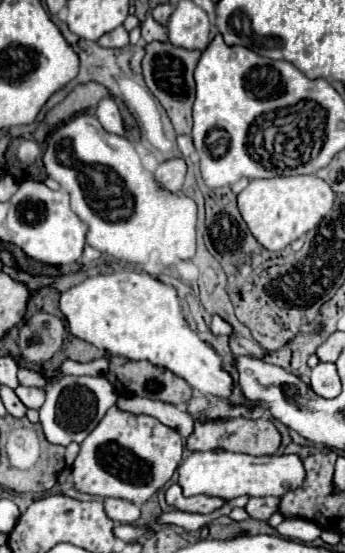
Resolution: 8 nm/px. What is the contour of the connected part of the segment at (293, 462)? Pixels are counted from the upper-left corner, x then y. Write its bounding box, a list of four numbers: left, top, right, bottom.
[178,452,302,498]

